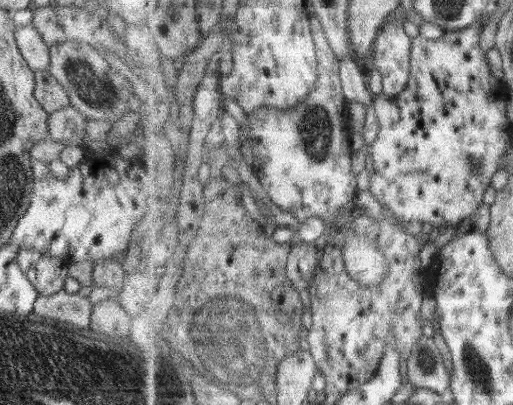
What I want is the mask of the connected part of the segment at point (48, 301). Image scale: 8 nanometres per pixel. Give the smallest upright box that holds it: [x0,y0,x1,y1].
[33,289,92,331]

